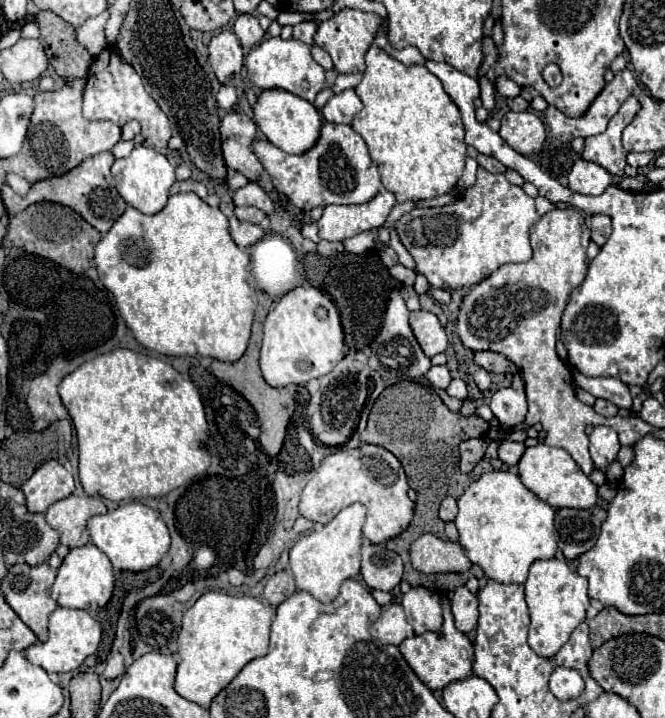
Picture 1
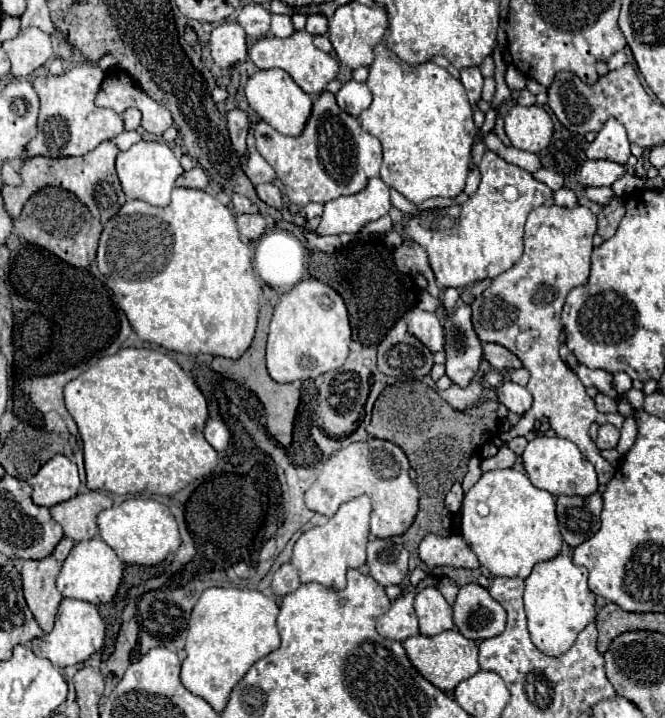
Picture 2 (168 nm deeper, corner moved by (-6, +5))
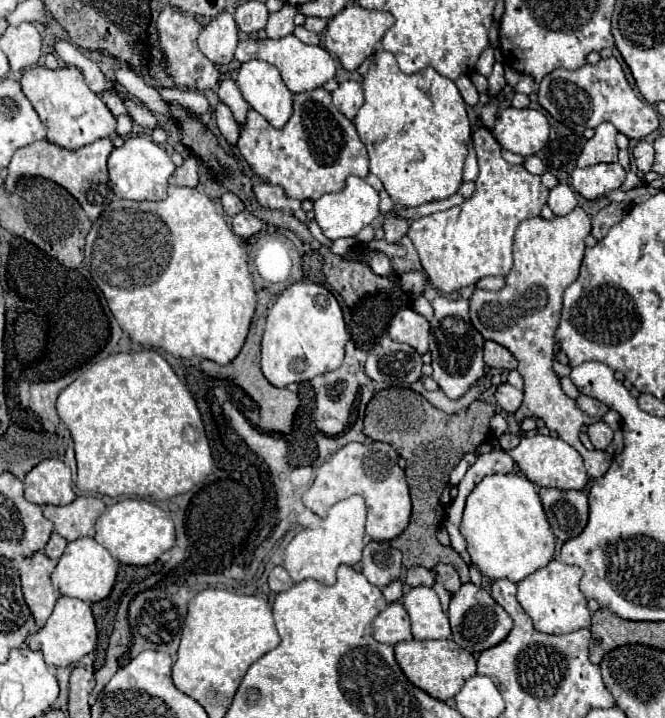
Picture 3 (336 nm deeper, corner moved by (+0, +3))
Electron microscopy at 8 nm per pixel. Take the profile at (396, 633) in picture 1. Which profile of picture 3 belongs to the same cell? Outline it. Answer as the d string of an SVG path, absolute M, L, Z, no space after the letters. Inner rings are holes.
M401 602L389 604L375 620L373 620L373 638L383 644L397 644L403 640L411 640L409 614Z

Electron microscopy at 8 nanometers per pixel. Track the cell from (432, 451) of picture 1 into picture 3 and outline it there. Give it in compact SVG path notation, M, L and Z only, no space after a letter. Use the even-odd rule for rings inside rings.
M387 388L377 392L371 402L367 404L365 412L365 428L363 434L371 440L387 442L391 444L401 458L407 462L407 482L411 490L413 500L413 512L411 522L405 528L401 536L397 536L391 546L397 548L403 554L403 566L423 566L431 570L433 566L449 564L457 570L461 582L469 582L469 566L461 560L461 556L439 544L435 532L439 524L443 522L443 506L439 504L439 496L449 482L451 470L459 464L459 460L467 452L475 452L487 436L491 436L489 420L495 414L495 408L485 400L475 400L467 410L459 414L445 414L443 410L435 408L431 402L427 402L419 392L413 392L411 388Z

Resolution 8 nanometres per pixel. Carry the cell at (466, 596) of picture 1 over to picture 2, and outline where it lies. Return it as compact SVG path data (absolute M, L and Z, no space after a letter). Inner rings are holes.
M477 582L459 588L453 604L453 620L457 630L475 642L493 638L505 630L505 610Z

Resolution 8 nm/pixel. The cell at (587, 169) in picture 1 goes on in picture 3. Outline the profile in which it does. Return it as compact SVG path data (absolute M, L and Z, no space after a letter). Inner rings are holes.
M595 164L587 168L575 168L571 174L571 186L589 200L601 198L609 190L621 188L625 180L625 170L621 164Z

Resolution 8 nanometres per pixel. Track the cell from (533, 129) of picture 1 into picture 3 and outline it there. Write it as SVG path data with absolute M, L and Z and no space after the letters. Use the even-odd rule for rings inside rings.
M505 108L497 116L493 136L503 148L529 156L537 154L547 144L549 122L539 110L533 108Z

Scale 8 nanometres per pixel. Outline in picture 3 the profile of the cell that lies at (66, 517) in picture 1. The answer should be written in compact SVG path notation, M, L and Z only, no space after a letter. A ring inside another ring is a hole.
M79 496L67 506L43 506L45 518L49 518L57 534L69 542L83 536L95 536L93 524L103 512L105 504L95 496Z

